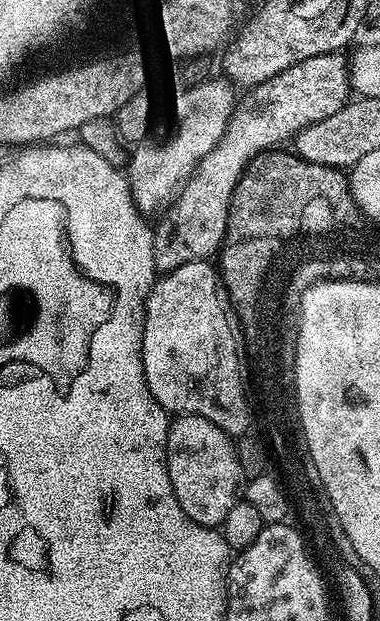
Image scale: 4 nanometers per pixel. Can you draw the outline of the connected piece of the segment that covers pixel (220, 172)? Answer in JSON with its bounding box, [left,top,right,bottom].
[152,53,350,274]

